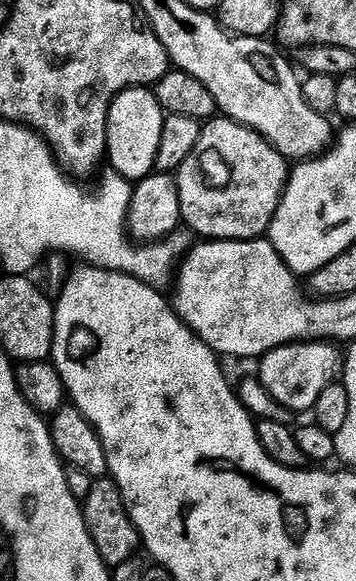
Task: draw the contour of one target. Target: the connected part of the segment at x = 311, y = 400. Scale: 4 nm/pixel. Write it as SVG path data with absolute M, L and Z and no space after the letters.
M297 342L284 344L281 348L275 348L259 357L260 372L258 379L262 386L282 406L286 406L293 413L304 412L316 404L316 399L324 392L328 384L328 375L337 371L336 352L333 345L322 342L322 350L316 350L316 342Z

